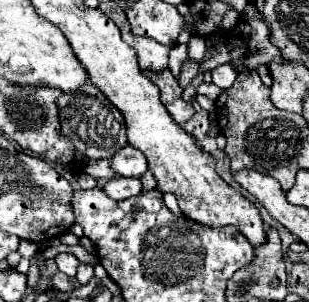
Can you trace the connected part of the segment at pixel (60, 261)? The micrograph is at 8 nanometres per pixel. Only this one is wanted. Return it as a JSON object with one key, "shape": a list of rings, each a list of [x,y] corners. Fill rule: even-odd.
{"shape":[[[62,252],[62,254],[58,254],[54,260],[56,260],[60,272],[64,272],[64,274],[70,276],[70,278],[76,276],[76,268],[80,266],[80,260],[78,260],[74,254],[66,254],[66,252]]]}

